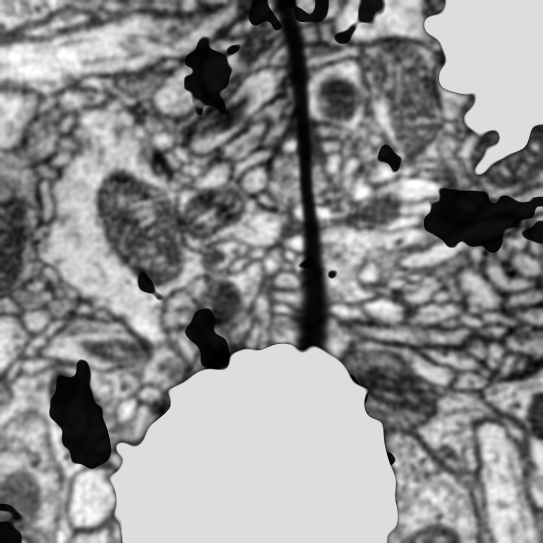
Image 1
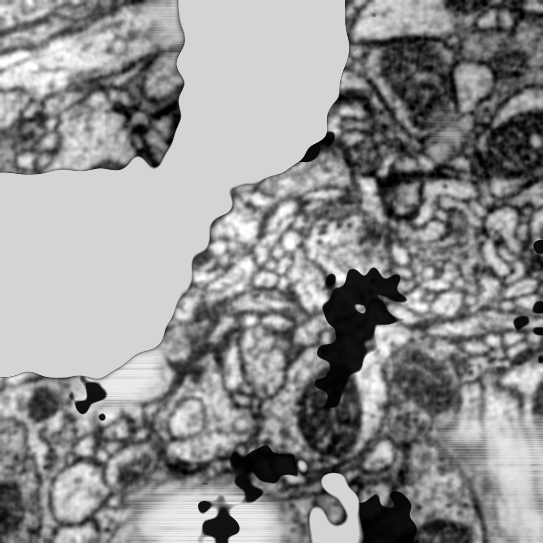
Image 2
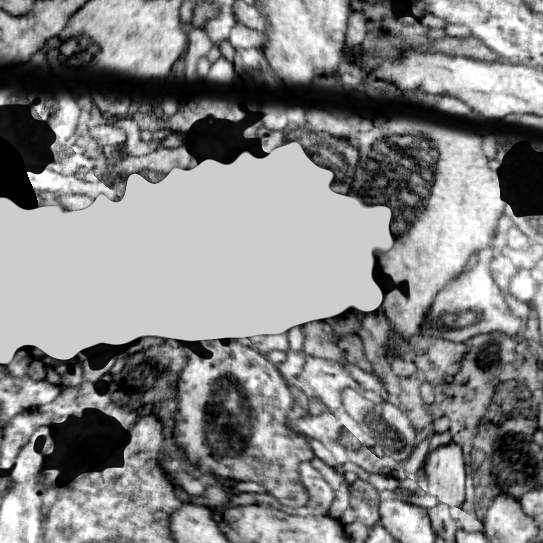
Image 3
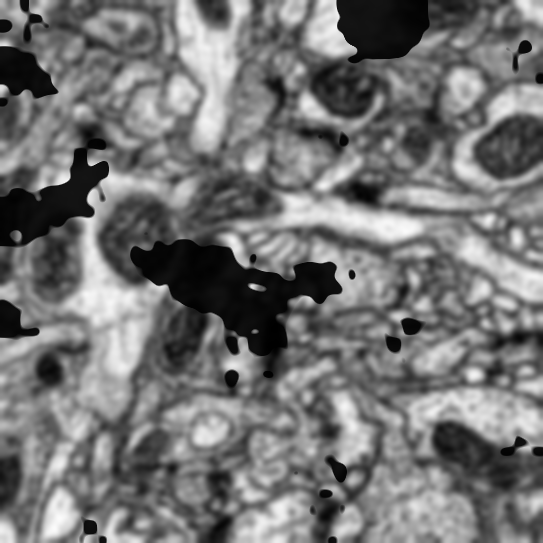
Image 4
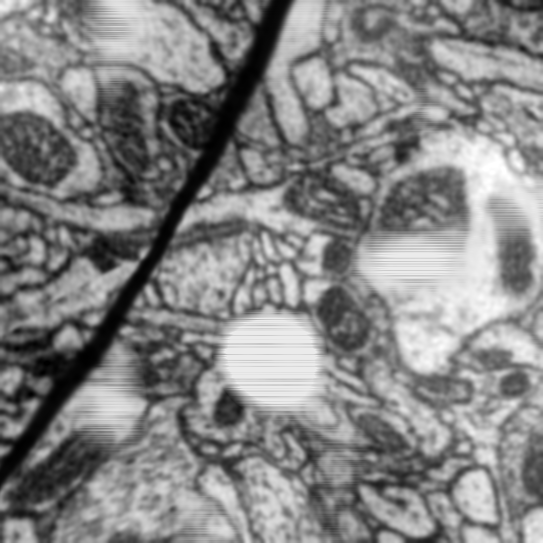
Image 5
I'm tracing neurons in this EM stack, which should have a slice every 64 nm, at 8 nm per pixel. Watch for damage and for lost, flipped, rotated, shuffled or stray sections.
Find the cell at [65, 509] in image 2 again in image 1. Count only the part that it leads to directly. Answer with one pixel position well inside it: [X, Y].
[95, 494]

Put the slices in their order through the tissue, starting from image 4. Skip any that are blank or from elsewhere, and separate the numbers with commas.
4, 5, 3, 1, 2

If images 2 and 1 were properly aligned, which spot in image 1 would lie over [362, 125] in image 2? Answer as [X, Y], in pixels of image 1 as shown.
[345, 125]

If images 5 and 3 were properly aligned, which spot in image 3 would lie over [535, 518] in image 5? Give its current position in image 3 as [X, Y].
[496, 501]

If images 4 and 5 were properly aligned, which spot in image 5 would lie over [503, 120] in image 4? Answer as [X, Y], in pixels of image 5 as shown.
[46, 120]

